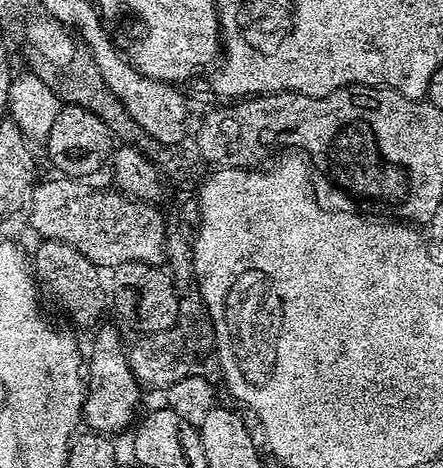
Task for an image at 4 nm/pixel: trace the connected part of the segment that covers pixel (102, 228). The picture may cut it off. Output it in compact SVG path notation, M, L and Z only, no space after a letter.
M53 177L55 178L49 178L46 182L38 181L31 190L33 199L29 202L29 222L41 233L42 239L54 238L63 244L69 244L99 268L116 268L128 262L161 266L166 261L165 216L156 205L143 202L140 198L130 198L116 188L96 190L95 187L88 186L88 181L78 180L76 177Z

